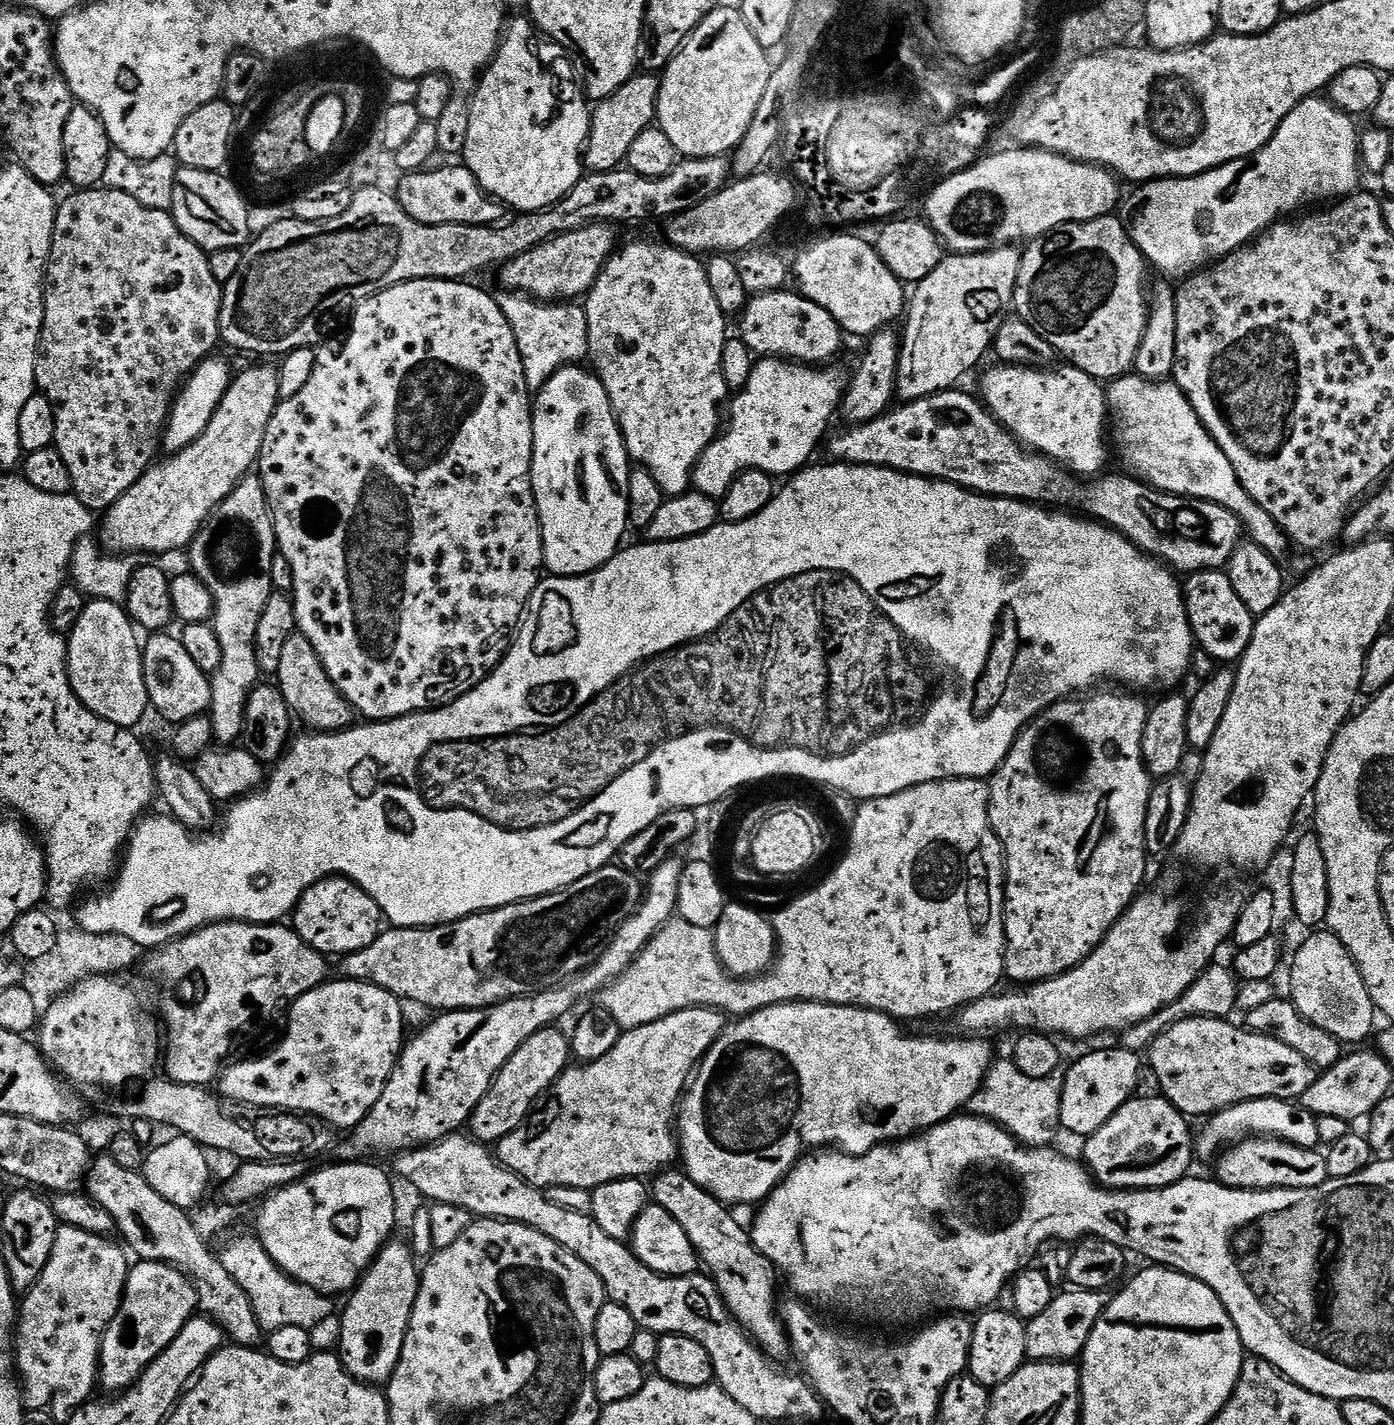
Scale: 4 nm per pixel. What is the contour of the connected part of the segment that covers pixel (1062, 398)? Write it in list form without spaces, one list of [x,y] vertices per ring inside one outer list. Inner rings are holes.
[[[1040,366],[995,367],[981,378],[979,395],[984,407],[1006,431],[1025,448],[1048,456],[1081,478],[1092,478],[1105,471],[1108,448],[1104,445],[1104,423],[1110,420],[1110,409],[1101,381],[1071,366],[1053,372]]]

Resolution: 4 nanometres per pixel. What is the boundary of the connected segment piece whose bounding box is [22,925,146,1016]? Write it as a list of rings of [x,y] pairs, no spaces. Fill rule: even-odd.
[[[70,926],[59,927],[53,952],[43,956],[38,962],[40,972],[27,971],[22,978],[22,986],[30,990],[34,1006],[41,1016],[53,1005],[57,997],[68,992],[74,985],[81,984],[91,977],[125,973],[123,971],[134,964],[139,965],[146,954],[144,948],[125,935],[96,935],[82,931],[79,927]]]

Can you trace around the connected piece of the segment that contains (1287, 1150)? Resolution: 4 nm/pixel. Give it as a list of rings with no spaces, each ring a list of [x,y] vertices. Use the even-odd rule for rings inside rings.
[[[1253,1138],[1234,1144],[1219,1157],[1215,1179],[1227,1188],[1317,1188],[1328,1181],[1324,1156],[1316,1150],[1296,1148],[1284,1140]]]

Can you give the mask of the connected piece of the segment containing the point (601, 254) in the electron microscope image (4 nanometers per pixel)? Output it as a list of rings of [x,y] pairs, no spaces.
[[[587,224],[573,232],[555,236],[542,246],[508,261],[499,269],[500,288],[545,302],[576,302],[587,297],[604,263],[618,247],[612,224]]]

